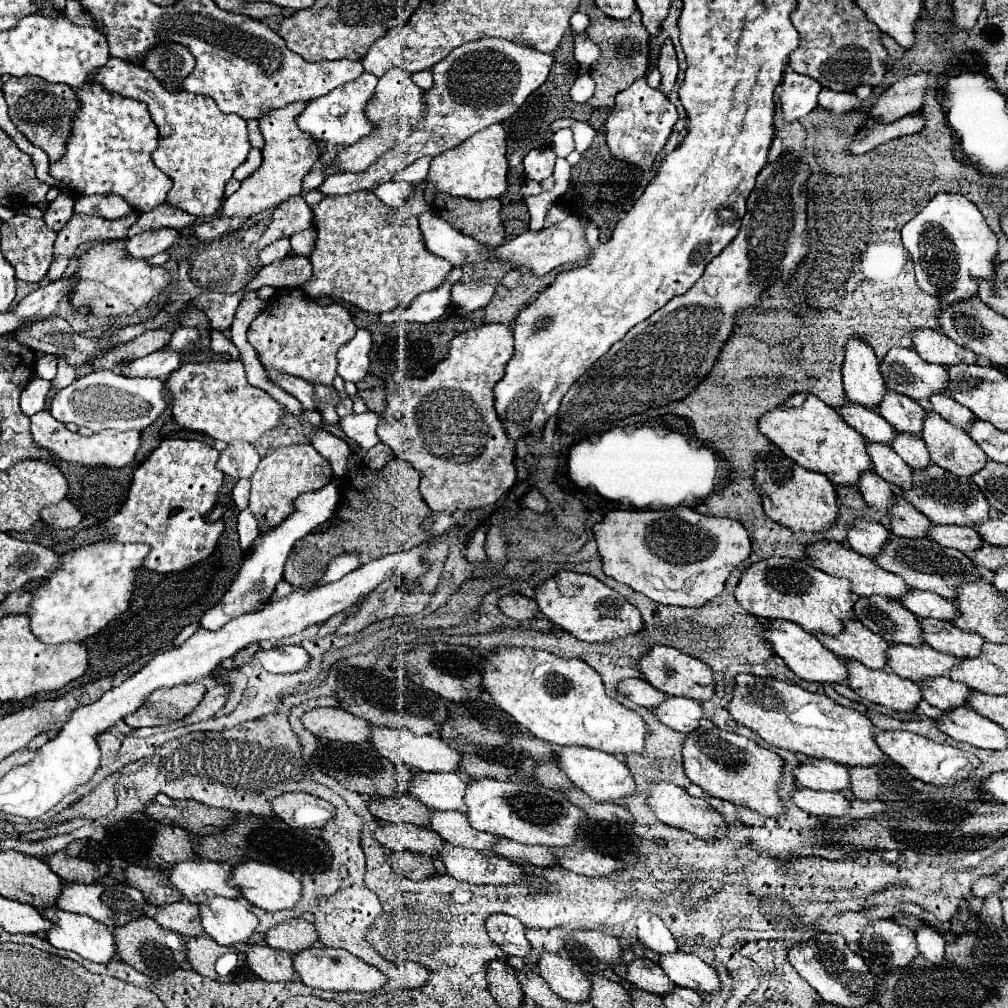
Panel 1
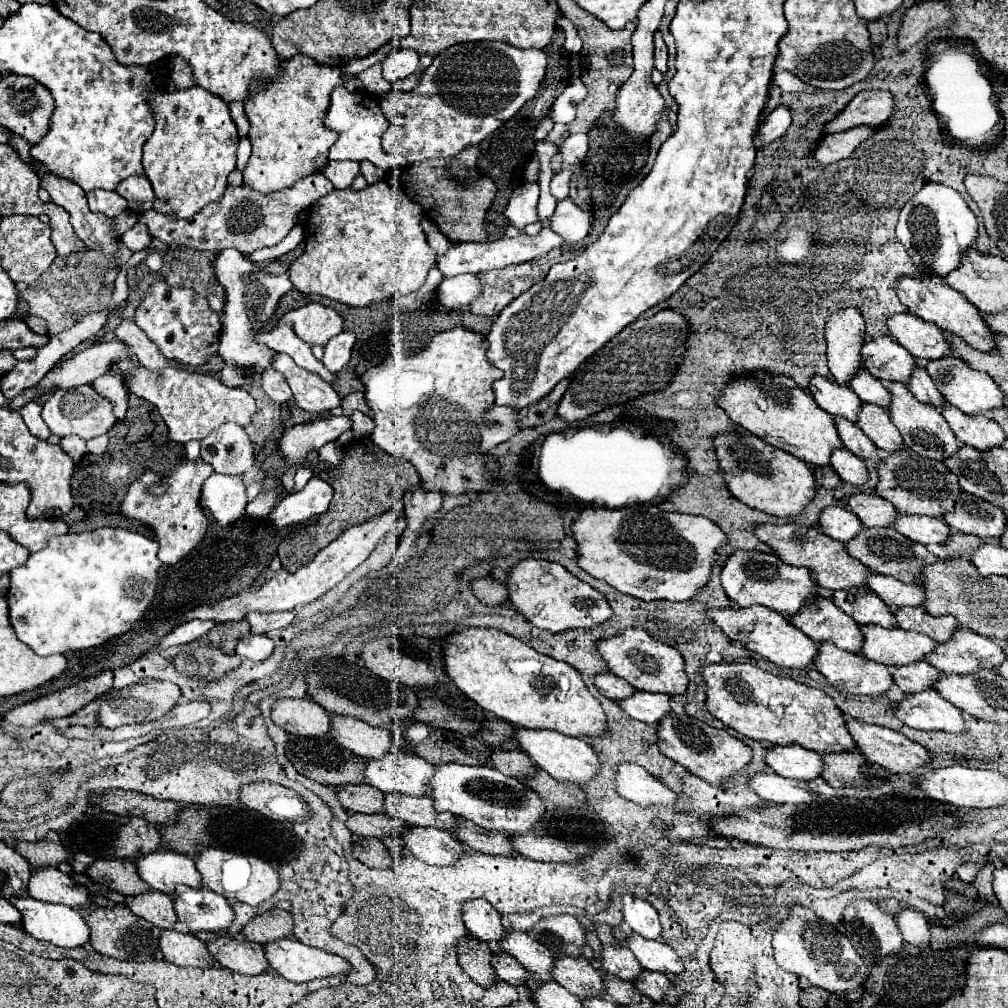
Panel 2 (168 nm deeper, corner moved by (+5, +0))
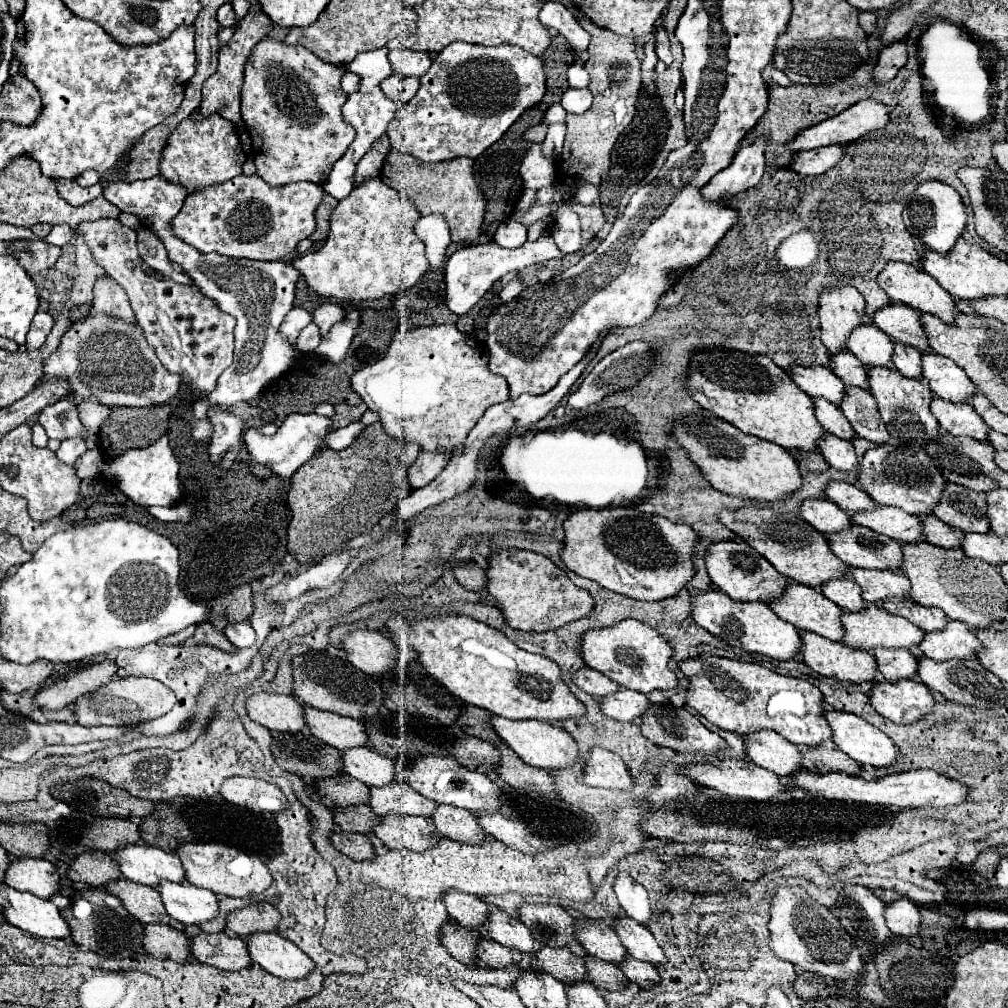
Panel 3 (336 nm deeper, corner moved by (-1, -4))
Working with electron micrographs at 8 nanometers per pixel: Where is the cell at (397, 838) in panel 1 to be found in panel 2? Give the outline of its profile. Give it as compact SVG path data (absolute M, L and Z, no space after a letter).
M350 813L346 827L358 837L382 837L394 833L394 821L386 813Z

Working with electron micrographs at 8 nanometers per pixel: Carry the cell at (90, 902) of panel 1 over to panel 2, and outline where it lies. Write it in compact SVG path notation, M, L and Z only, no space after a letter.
M40 867L32 871L32 877L26 885L26 893L30 897L48 901L48 903L62 903L66 907L90 907L92 897L86 887L76 885L70 875L62 873L56 867Z

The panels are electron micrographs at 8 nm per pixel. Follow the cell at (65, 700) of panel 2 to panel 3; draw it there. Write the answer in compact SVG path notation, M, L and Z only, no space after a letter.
M110 659L102 663L94 663L76 673L68 673L66 679L42 689L34 697L34 707L48 709L48 711L60 711L68 705L74 705L78 697L94 693L98 687L110 683L114 675L116 675L116 663Z

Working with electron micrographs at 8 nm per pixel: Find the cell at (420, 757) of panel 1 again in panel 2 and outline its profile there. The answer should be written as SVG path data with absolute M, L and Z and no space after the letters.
M332 715L330 735L344 749L360 757L372 757L372 759L384 757L386 753L390 753L394 745L394 737L390 731L342 715Z

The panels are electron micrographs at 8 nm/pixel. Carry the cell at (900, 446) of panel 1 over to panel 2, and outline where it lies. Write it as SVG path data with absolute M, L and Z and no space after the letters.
M862 403L856 425L872 439L878 449L884 449L886 453L902 449L902 437L894 429L894 423L888 419L886 409L882 409L880 405Z

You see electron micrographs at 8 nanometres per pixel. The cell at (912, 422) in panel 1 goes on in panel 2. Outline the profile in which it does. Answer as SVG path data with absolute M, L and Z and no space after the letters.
M860 369L854 373L852 381L850 381L850 389L862 399L862 401L868 401L868 403L876 403L880 407L888 407L890 403L890 393L888 389L882 385L882 381L876 381L876 377L872 377L868 373L868 369Z

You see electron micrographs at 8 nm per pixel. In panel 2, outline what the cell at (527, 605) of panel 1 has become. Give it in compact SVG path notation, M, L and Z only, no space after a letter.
M482 577L482 579L472 579L470 581L472 593L484 603L484 605L500 605L502 601L508 599L508 591L504 583L492 577Z

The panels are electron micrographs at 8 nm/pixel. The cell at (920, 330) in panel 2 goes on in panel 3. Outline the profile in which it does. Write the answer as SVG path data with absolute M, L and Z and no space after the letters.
M888 305L874 313L874 323L896 343L914 347L922 353L930 349L924 325L920 321L920 313L910 309L908 305Z

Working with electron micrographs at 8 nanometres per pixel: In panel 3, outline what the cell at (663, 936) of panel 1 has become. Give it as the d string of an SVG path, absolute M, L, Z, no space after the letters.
M620 873L614 883L614 891L618 895L624 913L634 921L638 921L640 925L648 925L648 921L652 919L652 907L648 903L646 889L626 873Z

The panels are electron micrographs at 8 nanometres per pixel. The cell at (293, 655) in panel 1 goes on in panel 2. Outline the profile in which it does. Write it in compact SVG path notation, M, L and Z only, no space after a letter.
M250 633L248 637L240 639L236 645L236 653L240 657L252 659L252 661L262 661L274 651L274 643L266 635L254 635Z

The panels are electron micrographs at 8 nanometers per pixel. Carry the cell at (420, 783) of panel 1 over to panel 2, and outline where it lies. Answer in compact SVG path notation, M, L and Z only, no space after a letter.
M388 753L382 759L366 759L364 779L382 793L426 795L434 767L414 753Z

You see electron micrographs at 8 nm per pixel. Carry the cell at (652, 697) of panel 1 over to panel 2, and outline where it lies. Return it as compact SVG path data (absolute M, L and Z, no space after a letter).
M610 671L598 673L598 675L594 677L594 685L596 685L596 689L598 689L604 697L614 699L614 701L620 701L620 699L624 699L624 697L630 697L630 695L636 691L630 683L626 683L624 679L616 677L616 675L610 673Z

